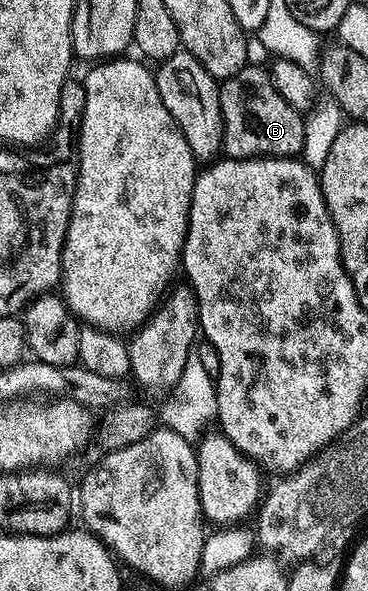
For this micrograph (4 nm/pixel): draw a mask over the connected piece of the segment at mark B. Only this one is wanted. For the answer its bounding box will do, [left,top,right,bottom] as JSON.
[218,66,306,160]

